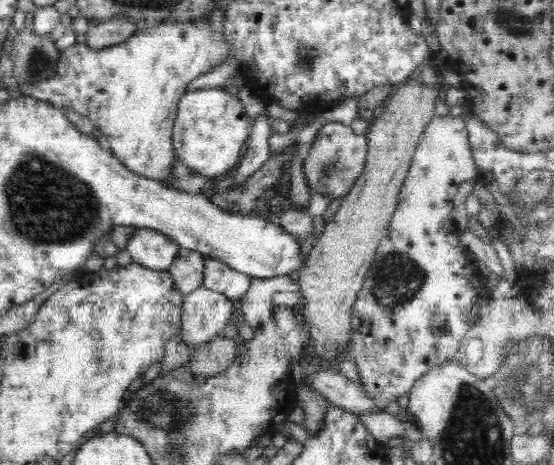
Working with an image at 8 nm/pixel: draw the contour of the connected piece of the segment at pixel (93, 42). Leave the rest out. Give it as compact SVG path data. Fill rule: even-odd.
M113 17L96 24L90 24L85 44L93 50L104 49L125 42L137 31L131 17Z

